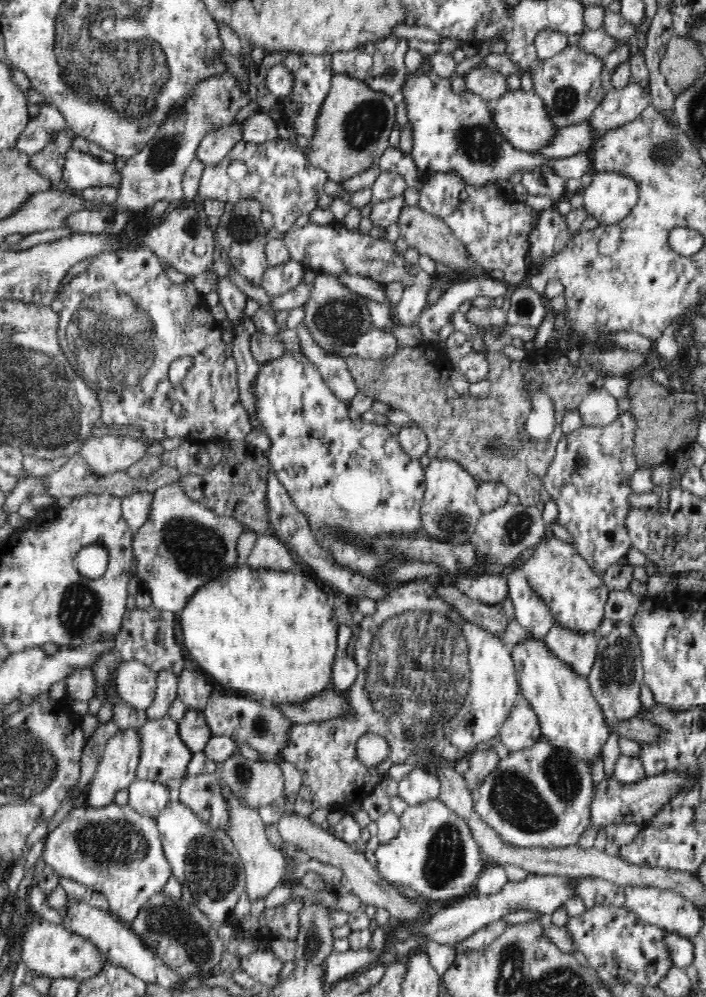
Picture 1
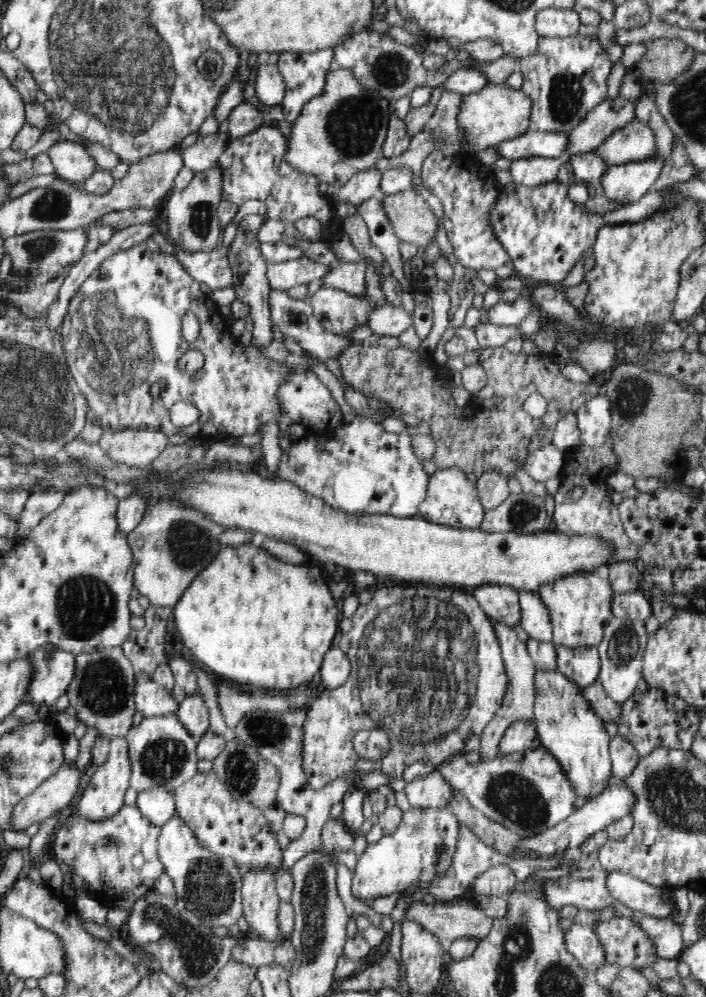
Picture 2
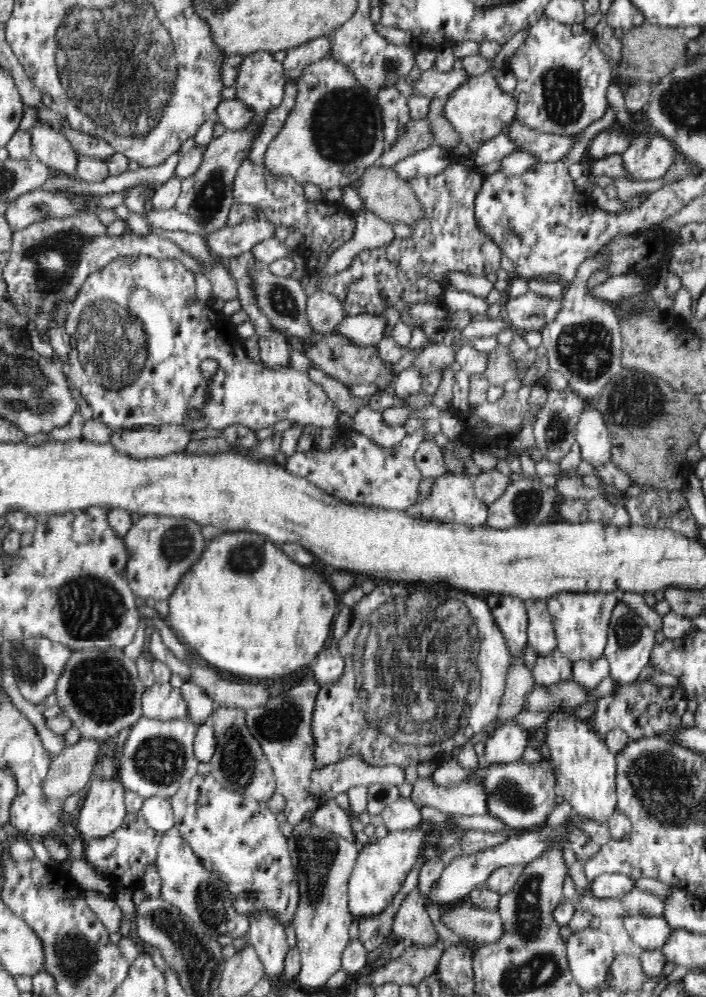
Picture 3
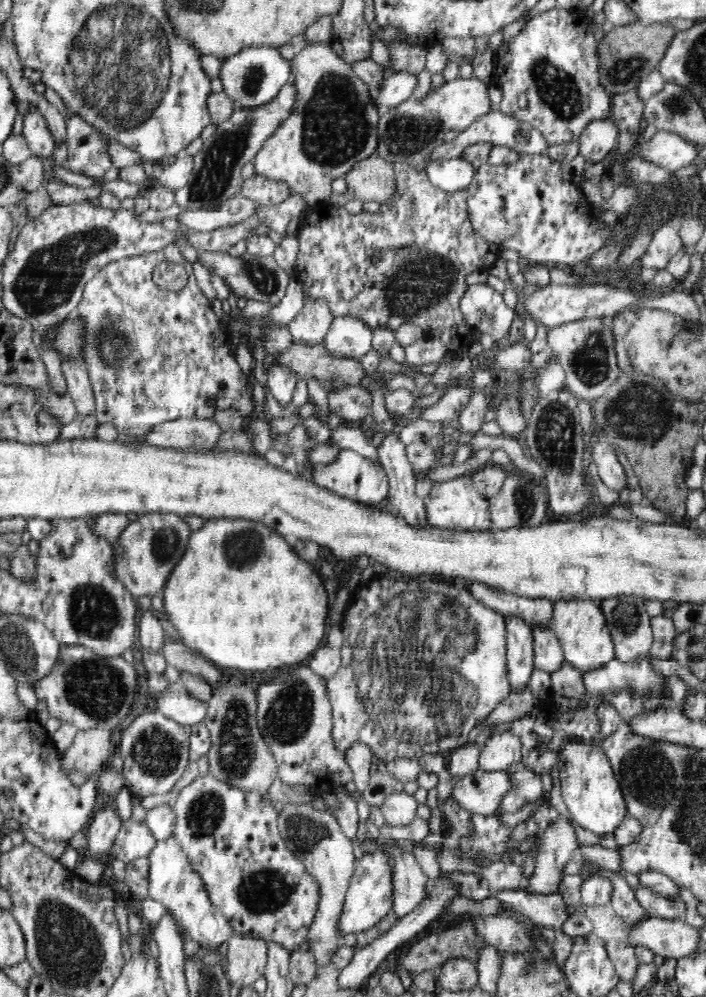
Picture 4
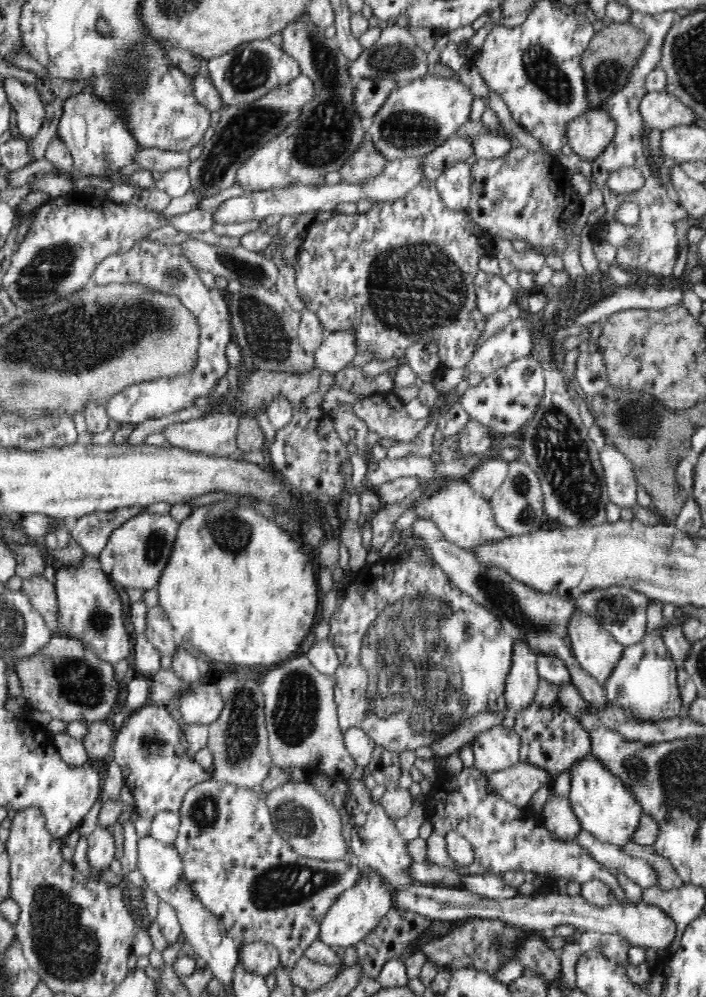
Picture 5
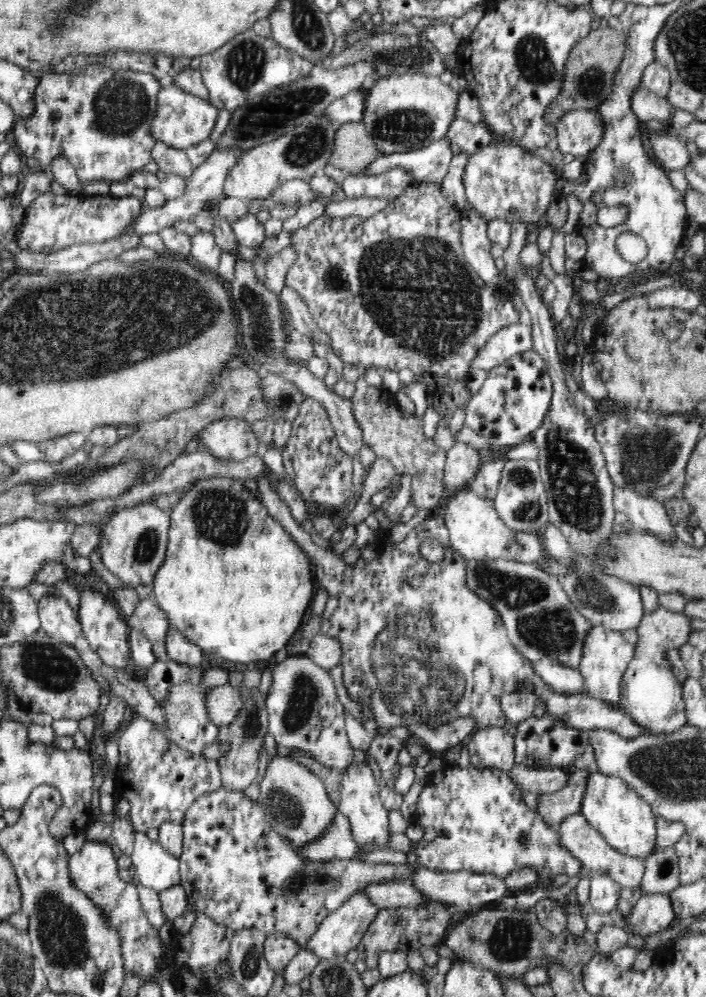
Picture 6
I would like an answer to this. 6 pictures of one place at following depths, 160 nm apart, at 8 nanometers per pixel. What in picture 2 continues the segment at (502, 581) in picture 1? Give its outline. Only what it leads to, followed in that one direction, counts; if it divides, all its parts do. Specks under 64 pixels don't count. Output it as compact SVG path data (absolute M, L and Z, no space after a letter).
M483 585L472 594L489 618L512 627L520 620L519 592L514 588Z

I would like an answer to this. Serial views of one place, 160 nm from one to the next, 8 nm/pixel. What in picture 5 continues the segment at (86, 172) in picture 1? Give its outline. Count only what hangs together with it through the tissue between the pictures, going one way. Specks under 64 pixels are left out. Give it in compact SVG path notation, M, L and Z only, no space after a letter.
M14 78L4 80L4 88L11 108L16 111L16 119L20 136L31 141L42 128L46 120L44 104L36 86L24 85Z

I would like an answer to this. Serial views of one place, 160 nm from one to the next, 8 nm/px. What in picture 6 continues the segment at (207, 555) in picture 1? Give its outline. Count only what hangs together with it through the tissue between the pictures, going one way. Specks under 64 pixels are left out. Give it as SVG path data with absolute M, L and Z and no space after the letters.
M154 502L140 503L118 511L108 524L99 548L102 565L133 588L153 584L156 572L164 564L170 532L169 511L158 508Z

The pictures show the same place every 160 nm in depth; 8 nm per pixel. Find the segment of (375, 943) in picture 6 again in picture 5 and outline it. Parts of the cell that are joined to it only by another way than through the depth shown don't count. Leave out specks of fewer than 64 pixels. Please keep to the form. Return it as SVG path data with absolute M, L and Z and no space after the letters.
M392 906L380 924L370 934L367 934L366 938L356 944L357 956L361 958L363 966L362 976L376 980L384 964L392 958L404 957L408 946L420 938L420 934L430 926L430 922L431 919L427 919L425 916Z

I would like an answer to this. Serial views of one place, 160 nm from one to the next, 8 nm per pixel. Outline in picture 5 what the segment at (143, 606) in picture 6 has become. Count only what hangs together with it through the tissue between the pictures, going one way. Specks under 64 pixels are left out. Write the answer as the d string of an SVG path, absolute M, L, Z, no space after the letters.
M159 606L148 608L146 615L147 639L159 650L161 657L174 658L178 644L174 640L174 629L166 612Z

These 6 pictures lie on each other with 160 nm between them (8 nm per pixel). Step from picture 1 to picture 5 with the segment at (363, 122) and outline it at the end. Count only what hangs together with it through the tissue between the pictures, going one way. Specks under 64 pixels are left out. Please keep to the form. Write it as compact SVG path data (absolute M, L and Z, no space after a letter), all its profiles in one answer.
M302 17L286 25L281 33L284 38L281 49L298 62L301 74L313 81L315 93L297 120L288 124L278 136L258 146L258 150L242 163L236 181L243 184L247 192L290 186L323 187L327 174L338 171L367 136L354 103L356 80L352 80L350 62L340 52L336 40L325 39L322 28L310 22L304 24Z

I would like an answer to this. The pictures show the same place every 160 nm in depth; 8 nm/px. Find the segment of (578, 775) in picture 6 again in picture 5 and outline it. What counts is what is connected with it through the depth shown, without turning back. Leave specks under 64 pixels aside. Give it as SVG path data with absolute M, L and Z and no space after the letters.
M567 794L552 797L549 801L539 817L543 826L550 831L550 835L554 836L554 839L576 840L578 833L583 828L580 826L578 817L574 815Z

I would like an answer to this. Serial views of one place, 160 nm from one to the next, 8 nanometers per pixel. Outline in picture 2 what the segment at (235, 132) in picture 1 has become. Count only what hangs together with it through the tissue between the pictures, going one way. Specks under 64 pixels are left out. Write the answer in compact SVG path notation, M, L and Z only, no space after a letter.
M220 131L198 137L194 144L183 150L184 167L202 174L218 162L228 148L232 138L227 131Z

